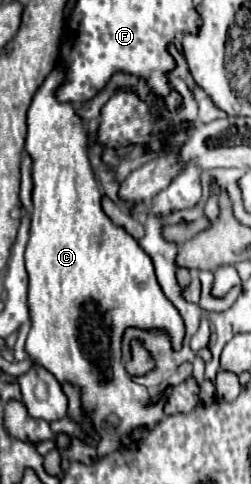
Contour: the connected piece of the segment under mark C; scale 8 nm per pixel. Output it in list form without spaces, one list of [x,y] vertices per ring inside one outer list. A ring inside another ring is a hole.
[[[56,66],[52,70],[52,74],[46,78],[46,82],[38,88],[30,108],[28,108],[28,136],[26,136],[26,150],[28,154],[34,158],[34,194],[32,194],[32,200],[34,200],[34,212],[32,212],[32,222],[30,222],[30,238],[28,238],[28,244],[26,244],[26,270],[30,274],[30,292],[28,292],[28,306],[30,306],[30,322],[32,322],[32,328],[30,328],[30,334],[26,338],[26,352],[28,352],[28,362],[30,364],[38,364],[38,366],[44,366],[46,370],[50,370],[58,382],[70,382],[74,386],[80,388],[80,400],[82,400],[82,412],[90,418],[96,434],[100,436],[98,440],[98,456],[106,456],[110,452],[116,452],[120,450],[122,446],[130,444],[132,442],[132,430],[136,428],[142,428],[144,432],[148,432],[150,428],[154,428],[166,414],[164,414],[164,402],[166,398],[170,396],[172,392],[172,386],[168,386],[164,390],[164,394],[160,396],[158,402],[152,402],[152,396],[148,392],[146,386],[134,382],[126,368],[124,368],[124,362],[122,362],[122,338],[124,338],[124,330],[126,328],[140,328],[140,330],[162,330],[168,334],[170,338],[170,344],[172,344],[172,350],[180,350],[182,348],[182,340],[184,340],[184,320],[180,316],[180,312],[172,306],[172,302],[164,296],[158,280],[156,280],[156,274],[154,274],[154,264],[152,264],[152,258],[140,248],[140,244],[118,224],[114,224],[102,210],[100,206],[100,190],[98,190],[98,182],[94,178],[94,172],[92,172],[92,166],[88,162],[88,136],[86,136],[86,128],[84,128],[84,122],[76,116],[72,104],[62,104],[62,102],[56,102],[54,98],[54,90],[56,86],[60,86],[60,82],[64,80],[64,70],[60,70],[60,66]]]

